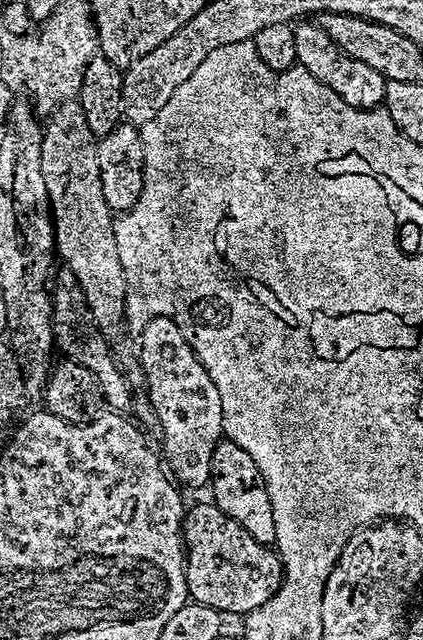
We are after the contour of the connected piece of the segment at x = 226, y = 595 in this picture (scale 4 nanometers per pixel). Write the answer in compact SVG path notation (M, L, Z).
M214 505L203 507L195 515L195 571L193 567L193 584L191 595L195 603L203 603L206 607L221 609L225 613L233 613L246 617L251 612L270 604L279 595L285 583L285 566L278 550L268 544L257 541L249 529L245 529L233 517L220 511Z

